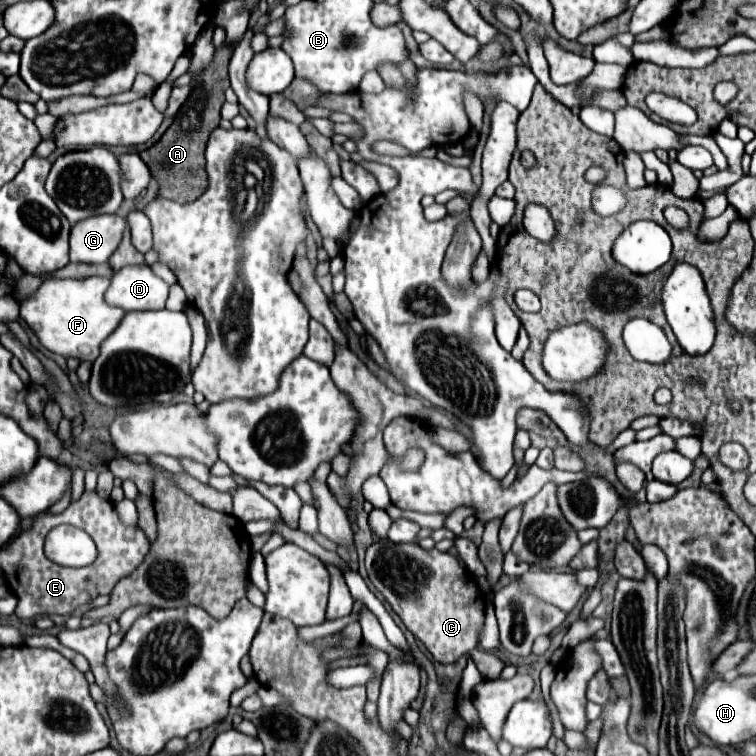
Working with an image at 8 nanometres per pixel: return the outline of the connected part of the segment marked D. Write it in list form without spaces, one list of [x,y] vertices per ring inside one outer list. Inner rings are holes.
[[[146,264],[126,266],[124,270],[116,272],[112,276],[110,288],[106,290],[106,302],[122,308],[126,312],[132,312],[132,310],[162,310],[164,304],[166,304],[166,298],[168,298],[168,284],[162,278],[158,278],[150,270],[150,266],[146,266]]]

